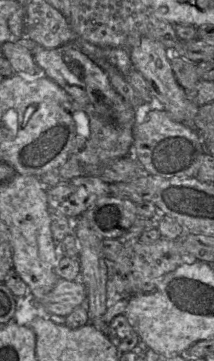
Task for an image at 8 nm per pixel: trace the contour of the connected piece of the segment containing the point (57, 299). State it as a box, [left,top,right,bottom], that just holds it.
[39,280,86,317]

